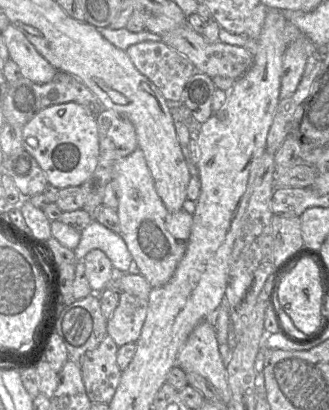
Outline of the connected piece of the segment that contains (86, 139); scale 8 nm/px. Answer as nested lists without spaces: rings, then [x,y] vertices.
[[[75,102],[48,106],[23,126],[22,145],[37,161],[49,184],[58,189],[81,186],[98,164],[99,138],[95,115]]]

